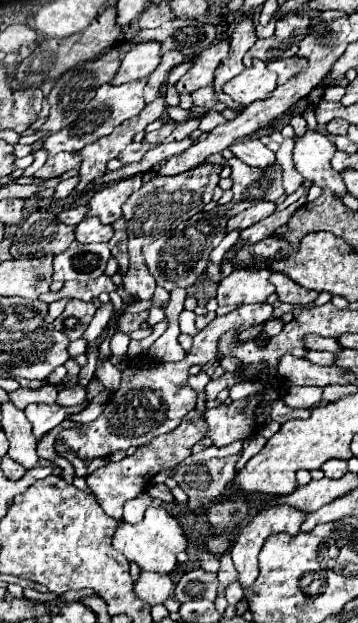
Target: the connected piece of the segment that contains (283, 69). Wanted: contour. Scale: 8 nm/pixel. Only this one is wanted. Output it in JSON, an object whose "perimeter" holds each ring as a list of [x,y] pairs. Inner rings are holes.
{"perimeter":[[[290,57],[290,59],[280,59],[280,61],[270,61],[268,69],[278,75],[278,85],[280,85],[280,83],[288,81],[290,77],[294,77],[296,73],[300,73],[298,69],[304,69],[304,65],[306,65],[306,61]]]}

